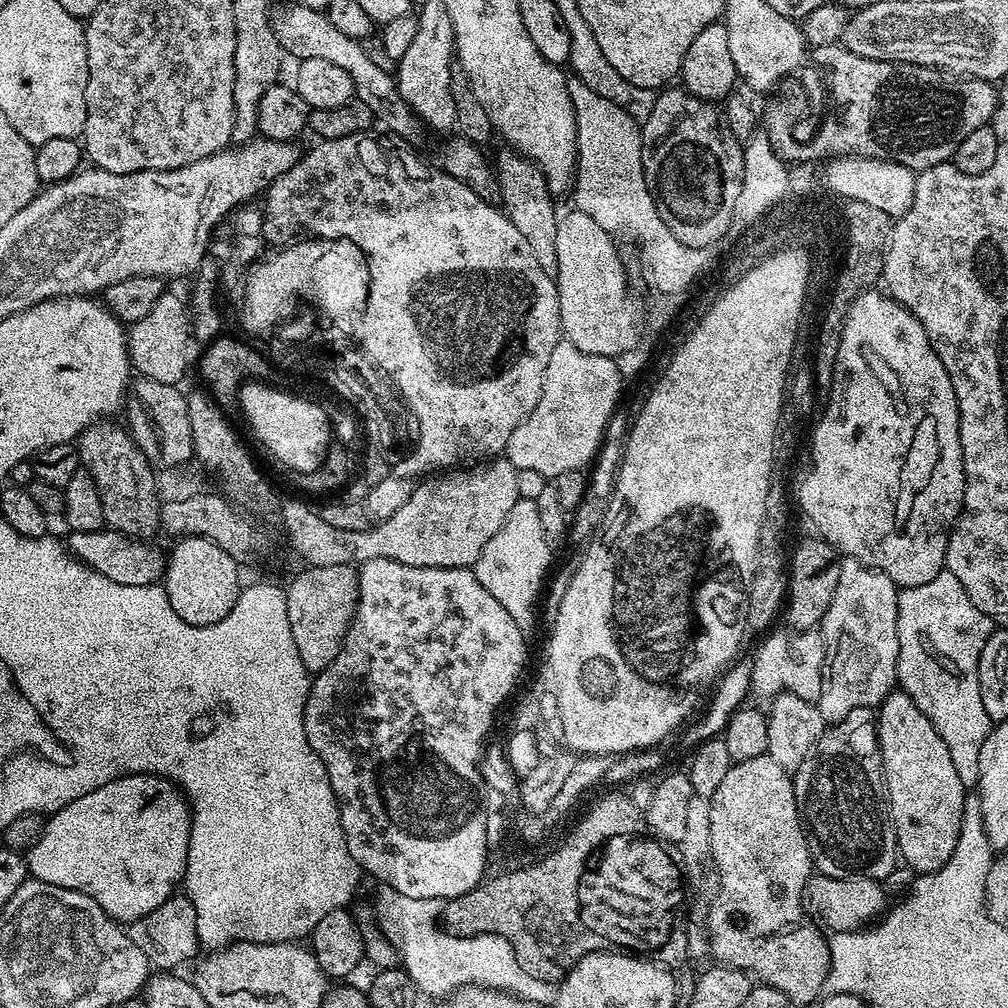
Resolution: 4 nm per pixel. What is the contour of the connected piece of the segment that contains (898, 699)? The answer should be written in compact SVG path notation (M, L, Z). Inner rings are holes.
M893 690L880 703L876 729L880 735L880 763L884 774L886 803L890 809L892 827L896 830L899 859L903 863L905 860L913 868L913 873L936 872L946 866L946 862L950 862L950 854L954 854L954 846L958 846L966 799L962 778L958 778L958 773L954 771L954 761L950 759L950 750L946 750L946 742L942 742L930 718L918 710L918 706L905 692Z

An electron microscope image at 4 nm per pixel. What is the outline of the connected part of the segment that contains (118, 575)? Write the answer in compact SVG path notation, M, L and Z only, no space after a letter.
M107 526L93 532L72 532L66 540L66 547L81 564L98 570L110 582L122 586L150 586L160 584L164 578L166 556L162 551L144 538L124 536L121 532L115 532Z

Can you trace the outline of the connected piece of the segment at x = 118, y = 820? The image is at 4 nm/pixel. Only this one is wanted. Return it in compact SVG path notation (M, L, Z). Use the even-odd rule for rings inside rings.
M139 772L106 782L82 798L74 798L44 821L44 832L26 853L26 863L33 880L50 882L94 898L109 918L130 926L138 918L146 918L150 910L158 910L166 898L181 887L186 874L186 858L190 850L192 814L181 789L163 776Z

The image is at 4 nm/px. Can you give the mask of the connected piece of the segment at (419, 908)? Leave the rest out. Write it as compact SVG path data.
M380 884L377 889L375 923L382 935L393 944L399 963L423 995L425 992L428 996L440 998L461 986L479 982L519 994L538 1006L551 1001L553 985L546 980L530 978L530 974L518 966L518 958L506 938L485 932L477 936L452 936L442 927L441 901L406 898L406 894L398 894L398 890L388 884Z

